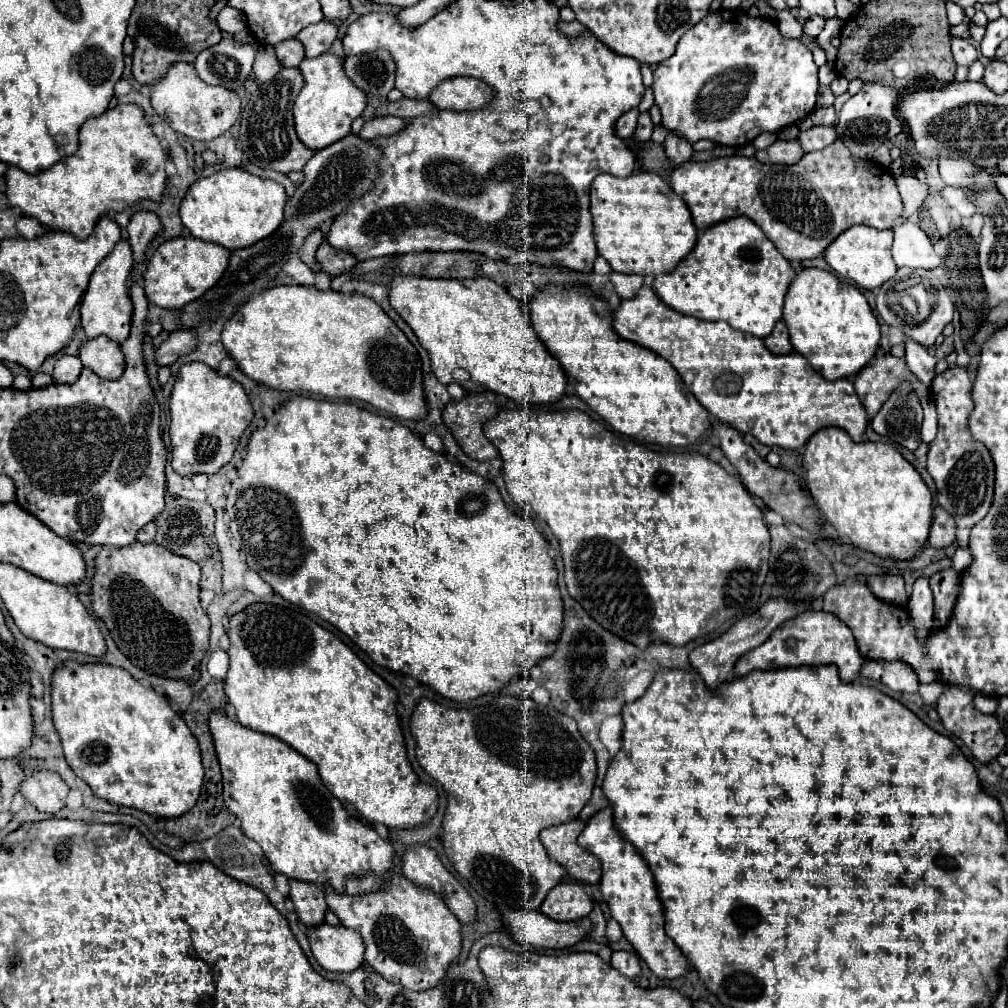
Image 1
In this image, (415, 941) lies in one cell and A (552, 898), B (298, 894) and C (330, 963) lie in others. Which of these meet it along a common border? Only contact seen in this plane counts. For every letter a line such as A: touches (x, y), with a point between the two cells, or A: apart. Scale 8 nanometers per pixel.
A: apart
B: touches (325, 897)
C: touches (362, 939)

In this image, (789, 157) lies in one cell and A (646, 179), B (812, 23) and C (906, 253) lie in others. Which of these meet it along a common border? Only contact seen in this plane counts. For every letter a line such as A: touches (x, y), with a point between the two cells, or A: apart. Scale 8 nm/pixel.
A: apart
B: apart
C: apart

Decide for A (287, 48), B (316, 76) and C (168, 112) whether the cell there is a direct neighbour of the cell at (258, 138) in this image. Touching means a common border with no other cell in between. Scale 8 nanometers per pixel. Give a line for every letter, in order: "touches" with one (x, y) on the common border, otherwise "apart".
A: touches (290, 67)
B: touches (293, 115)
C: touches (239, 111)

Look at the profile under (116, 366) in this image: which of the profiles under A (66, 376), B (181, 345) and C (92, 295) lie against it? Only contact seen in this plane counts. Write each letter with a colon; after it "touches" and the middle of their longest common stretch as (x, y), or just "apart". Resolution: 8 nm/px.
A: touches (80, 360)
B: apart
C: touches (107, 336)

